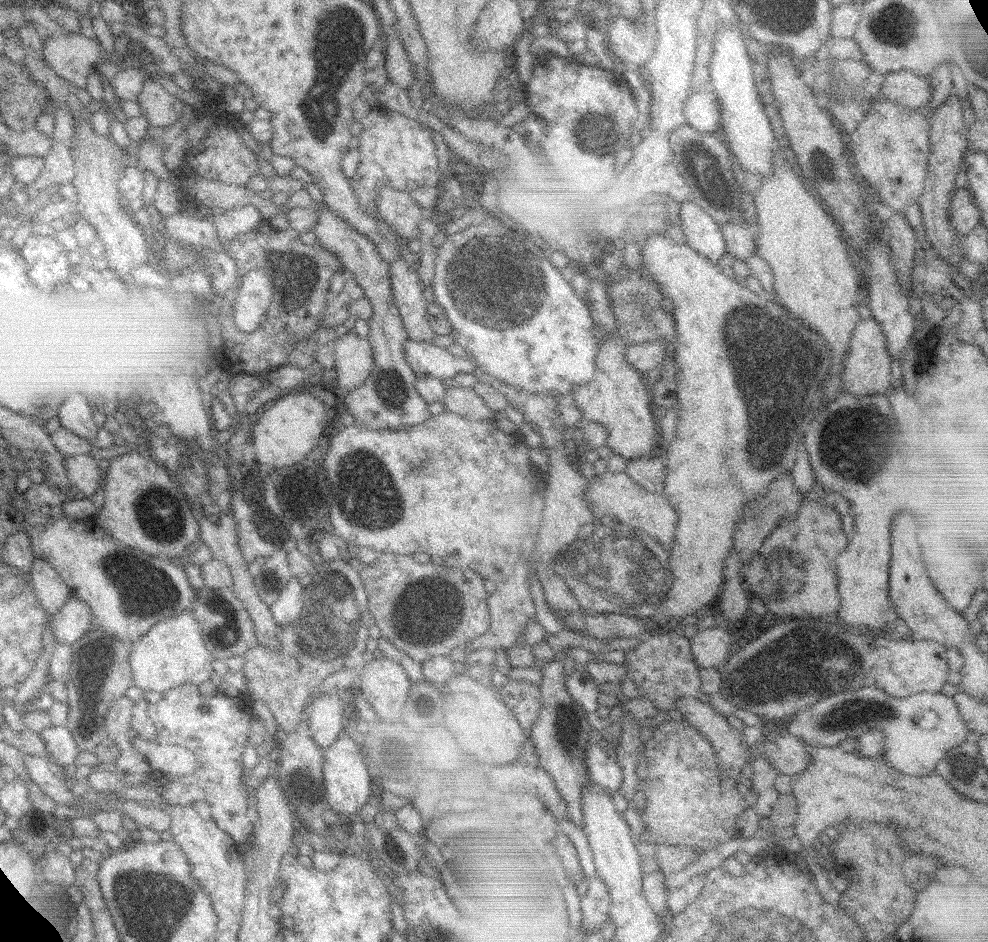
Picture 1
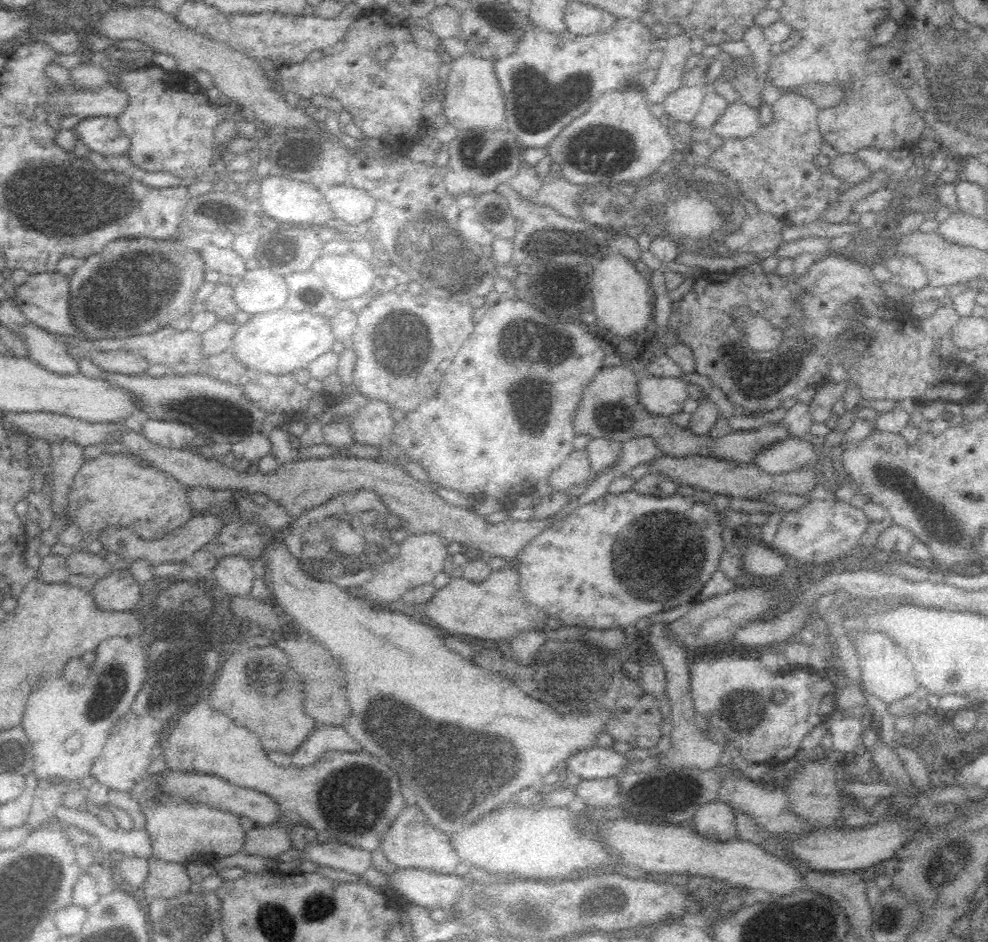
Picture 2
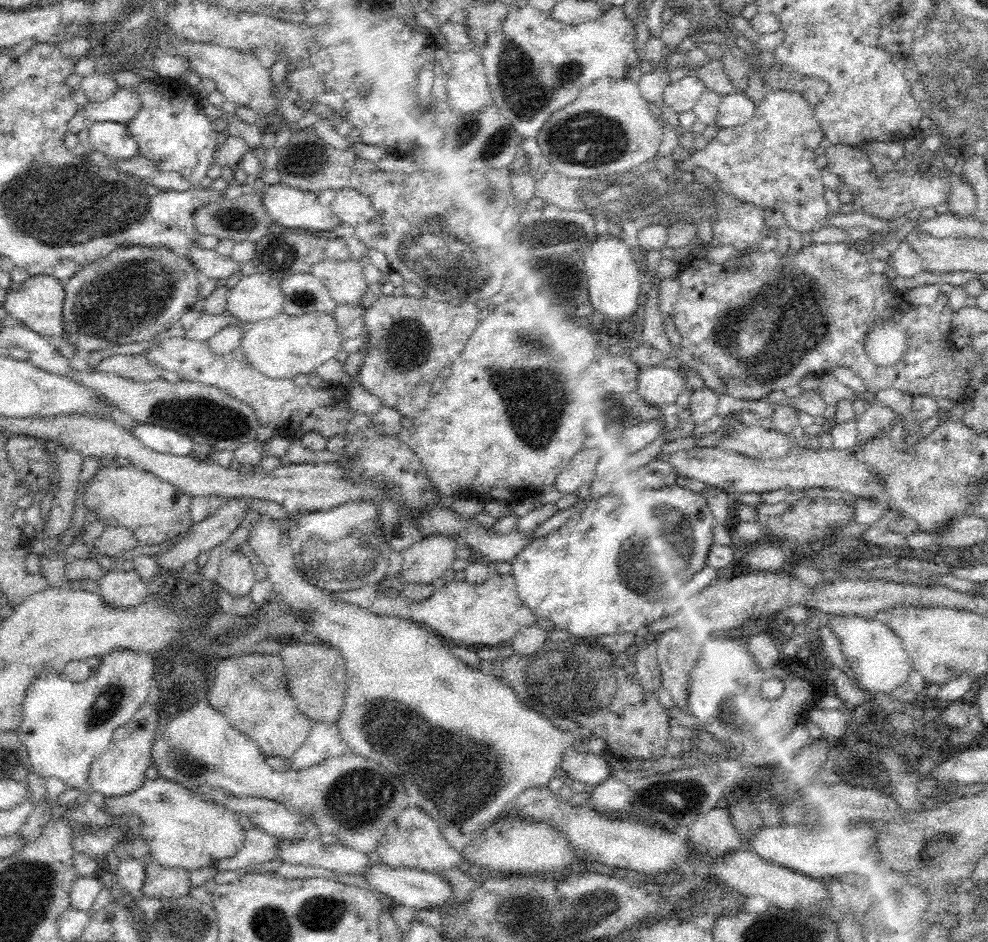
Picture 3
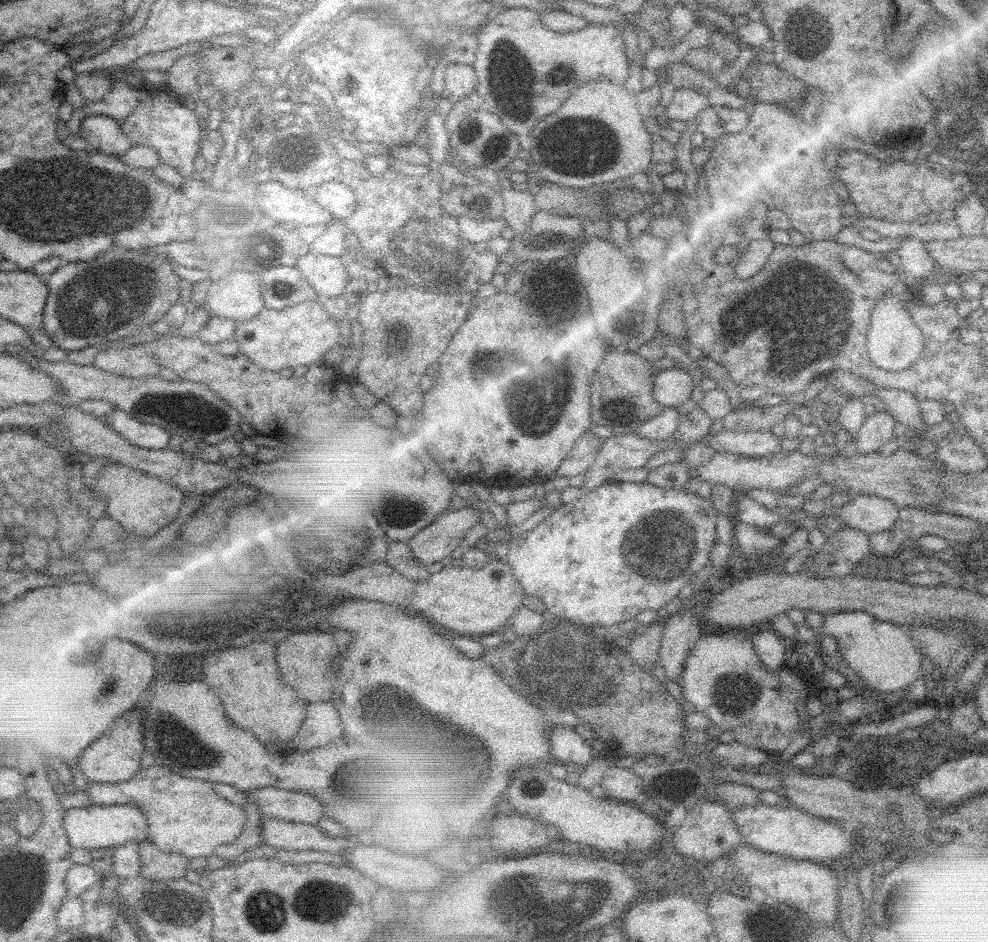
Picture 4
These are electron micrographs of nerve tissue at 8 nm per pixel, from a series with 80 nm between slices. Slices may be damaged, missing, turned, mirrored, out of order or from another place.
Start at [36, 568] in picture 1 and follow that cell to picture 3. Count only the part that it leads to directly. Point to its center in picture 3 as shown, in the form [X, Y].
[569, 10]

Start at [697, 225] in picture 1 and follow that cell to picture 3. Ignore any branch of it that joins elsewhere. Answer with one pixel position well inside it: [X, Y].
[592, 769]

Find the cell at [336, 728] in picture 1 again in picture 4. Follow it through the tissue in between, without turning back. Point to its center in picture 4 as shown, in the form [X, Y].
[334, 196]

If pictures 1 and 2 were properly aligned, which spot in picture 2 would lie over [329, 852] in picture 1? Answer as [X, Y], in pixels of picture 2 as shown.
[230, 151]

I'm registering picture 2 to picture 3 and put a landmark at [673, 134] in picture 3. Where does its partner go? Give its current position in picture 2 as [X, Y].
[677, 141]

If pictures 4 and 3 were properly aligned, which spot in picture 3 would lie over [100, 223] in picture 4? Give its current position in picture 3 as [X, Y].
[110, 226]

